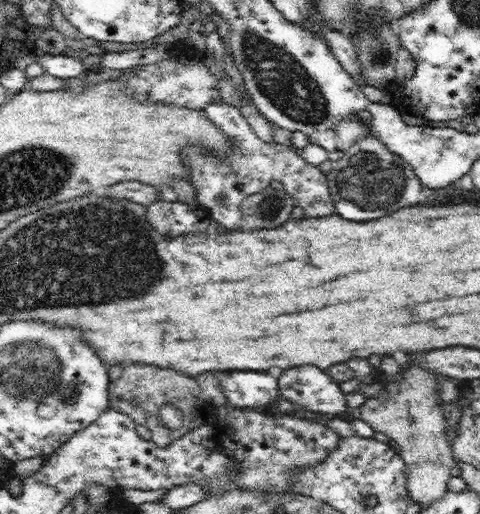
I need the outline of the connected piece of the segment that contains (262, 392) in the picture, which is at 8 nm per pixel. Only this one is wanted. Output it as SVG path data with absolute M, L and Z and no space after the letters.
M218 372L218 382L223 388L230 407L262 410L277 401L279 394L278 376L268 372Z

